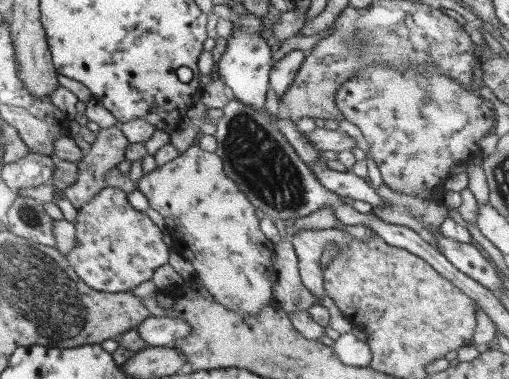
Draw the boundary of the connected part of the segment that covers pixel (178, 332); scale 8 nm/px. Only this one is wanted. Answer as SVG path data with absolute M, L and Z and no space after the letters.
M148 316L135 329L148 347L168 347L179 338L190 334L190 325L182 319Z

